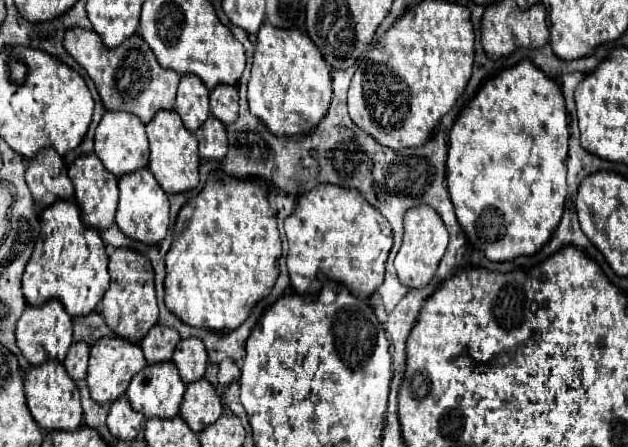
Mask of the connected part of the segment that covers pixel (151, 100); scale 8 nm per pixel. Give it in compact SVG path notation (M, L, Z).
M68 28L64 32L64 48L94 80L106 110L132 112L146 124L160 108L170 110L174 106L180 74L162 68L140 34L126 38L116 48L106 48L94 30Z

